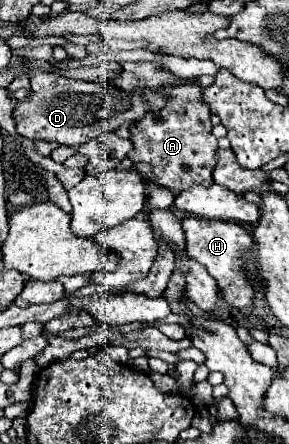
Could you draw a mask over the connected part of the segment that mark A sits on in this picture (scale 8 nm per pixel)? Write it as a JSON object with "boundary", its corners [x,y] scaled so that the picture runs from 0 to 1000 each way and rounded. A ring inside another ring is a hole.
{"boundary":[[[630,187],[609,200],[574,200],[574,214],[588,227],[561,250],[533,250],[450,286],[464,336],[443,345],[443,358],[464,372],[512,367],[540,394],[526,412],[574,417],[609,430],[637,430],[664,417],[727,417],[754,318],[734,304],[727,245],[699,232],[699,200],[671,187]]]}

